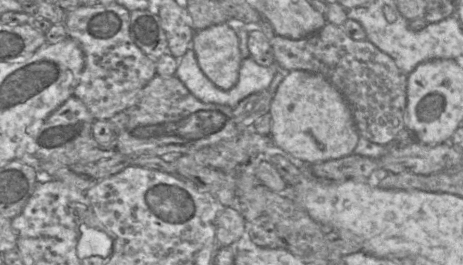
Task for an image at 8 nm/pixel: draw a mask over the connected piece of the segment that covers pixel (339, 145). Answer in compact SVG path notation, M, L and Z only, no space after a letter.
M289 71L273 96L269 114L272 120L270 138L274 145L287 156L307 164L351 155L360 138L346 99L320 74Z

